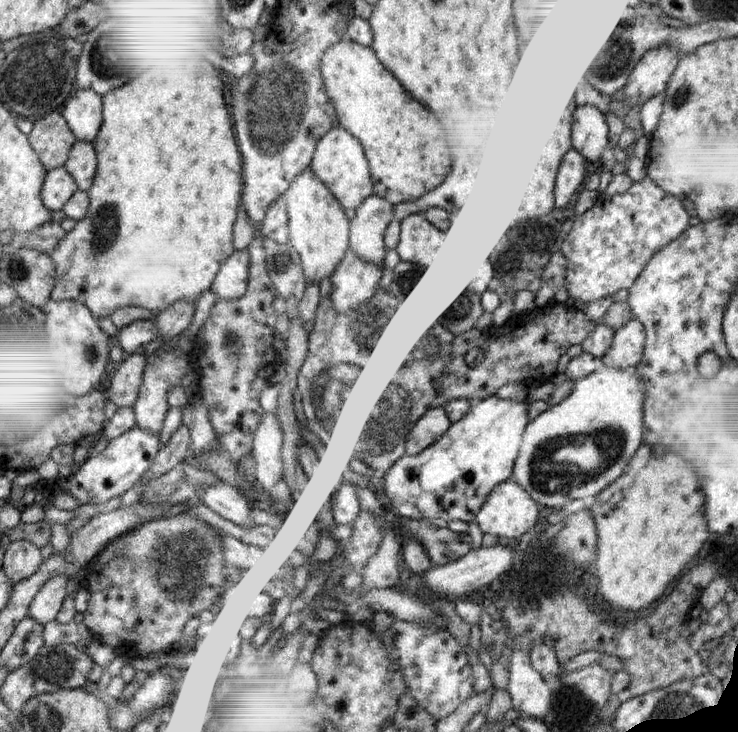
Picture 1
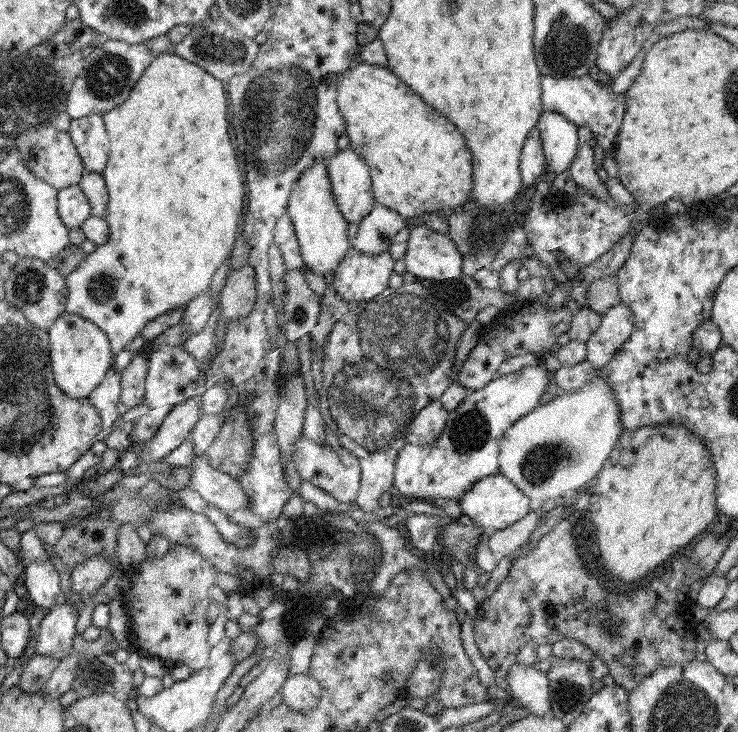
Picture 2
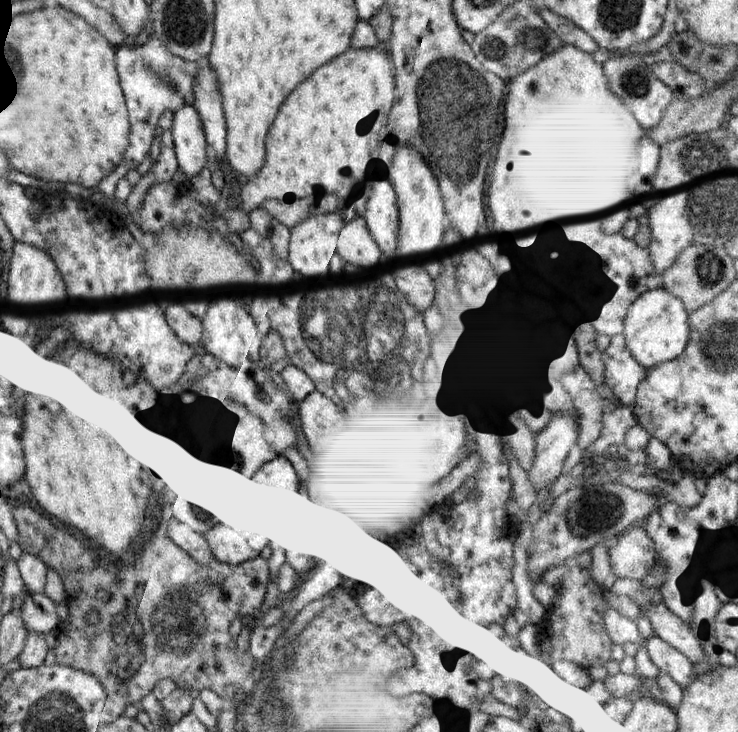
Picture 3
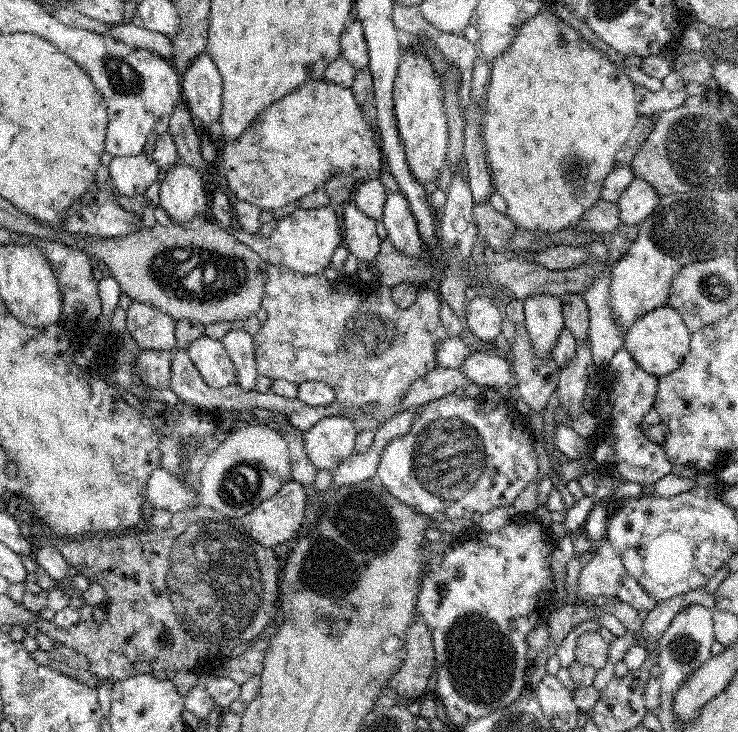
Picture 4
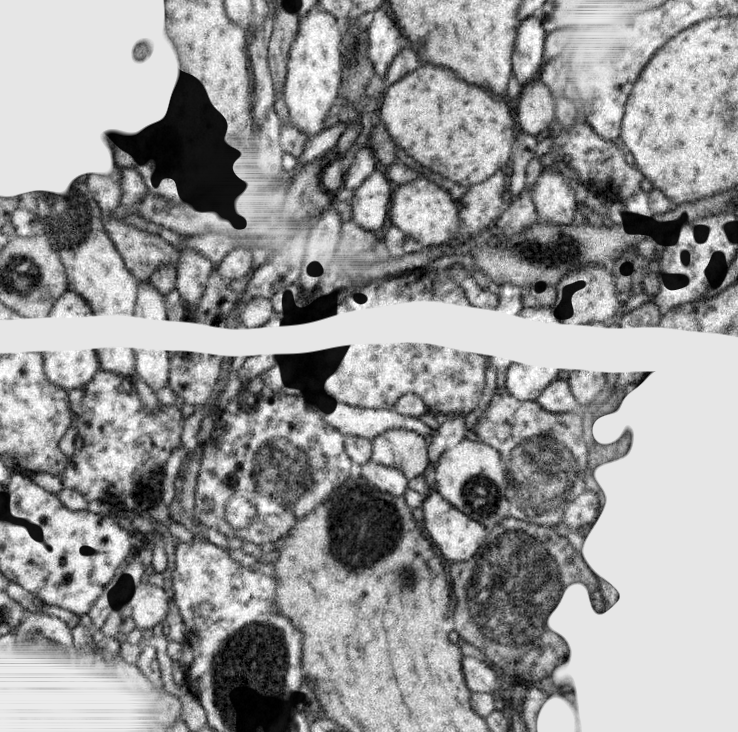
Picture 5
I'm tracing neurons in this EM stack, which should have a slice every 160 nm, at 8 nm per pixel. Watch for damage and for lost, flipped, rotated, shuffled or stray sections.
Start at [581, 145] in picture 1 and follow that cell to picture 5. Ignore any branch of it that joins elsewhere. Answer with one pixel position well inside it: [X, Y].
[555, 203]

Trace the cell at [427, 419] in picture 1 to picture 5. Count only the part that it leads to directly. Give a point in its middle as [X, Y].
[402, 449]

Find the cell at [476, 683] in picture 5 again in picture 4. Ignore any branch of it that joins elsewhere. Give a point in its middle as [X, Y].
[240, 669]

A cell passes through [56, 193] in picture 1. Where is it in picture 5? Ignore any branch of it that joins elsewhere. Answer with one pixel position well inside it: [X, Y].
[105, 182]

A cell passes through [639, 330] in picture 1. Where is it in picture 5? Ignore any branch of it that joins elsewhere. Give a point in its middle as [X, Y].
[589, 296]

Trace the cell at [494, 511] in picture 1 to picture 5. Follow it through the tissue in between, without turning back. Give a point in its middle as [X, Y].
[460, 539]

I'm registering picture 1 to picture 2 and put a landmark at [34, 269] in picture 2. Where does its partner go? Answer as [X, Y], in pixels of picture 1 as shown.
[19, 251]

